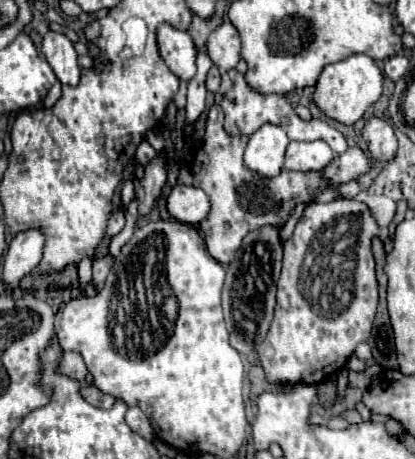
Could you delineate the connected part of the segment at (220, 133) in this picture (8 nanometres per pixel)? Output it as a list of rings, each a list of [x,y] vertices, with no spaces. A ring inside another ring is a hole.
[[[219,105],[209,109],[205,141],[193,163],[193,185],[205,189],[211,199],[211,213],[199,225],[205,235],[207,249],[213,259],[227,265],[239,249],[243,237],[263,225],[285,225],[289,213],[299,201],[311,201],[327,187],[327,181],[317,173],[299,173],[283,169],[277,177],[261,177],[243,165],[247,137],[231,137],[223,129],[223,113]]]

